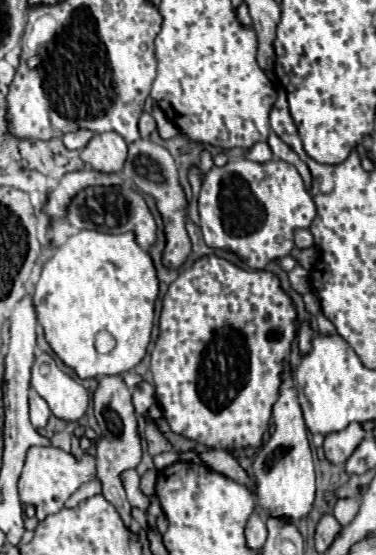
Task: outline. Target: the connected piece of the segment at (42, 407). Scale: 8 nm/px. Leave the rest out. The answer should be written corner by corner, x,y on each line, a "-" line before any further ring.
31,394
29,398
29,414
31,414
31,424
35,428
43,428
51,416
51,410
47,402
39,394

